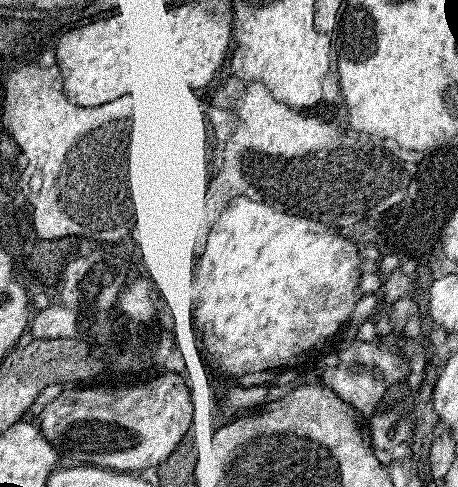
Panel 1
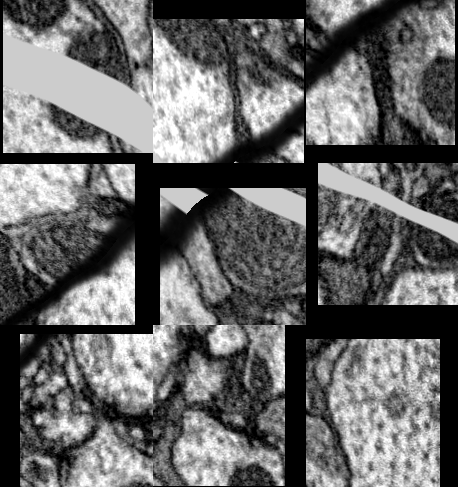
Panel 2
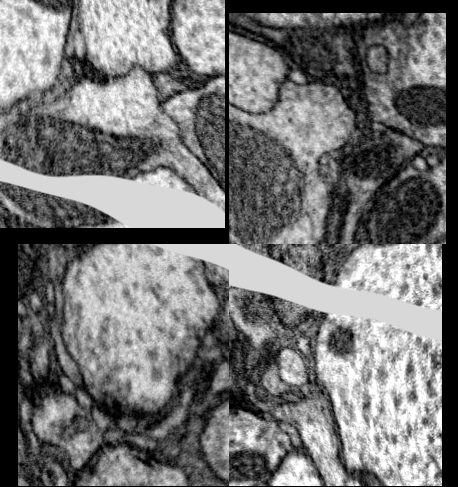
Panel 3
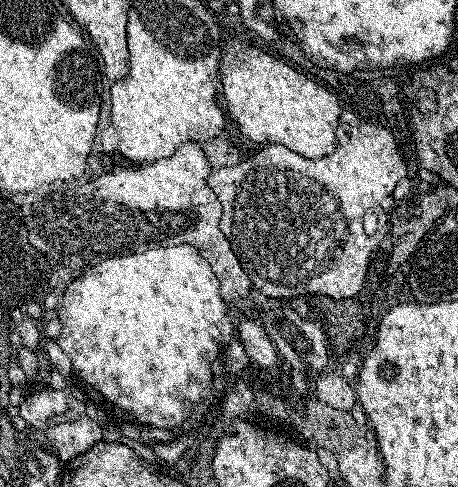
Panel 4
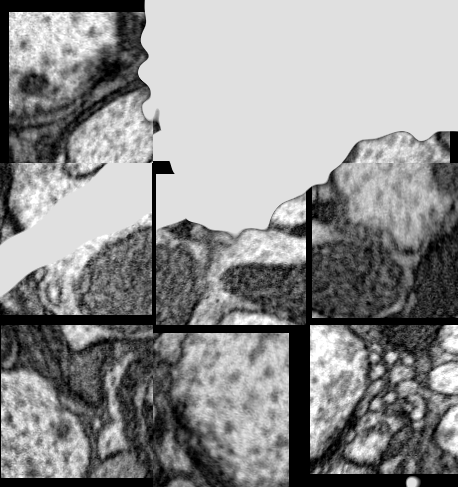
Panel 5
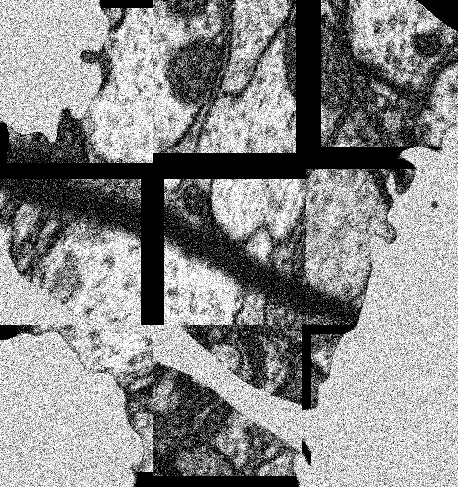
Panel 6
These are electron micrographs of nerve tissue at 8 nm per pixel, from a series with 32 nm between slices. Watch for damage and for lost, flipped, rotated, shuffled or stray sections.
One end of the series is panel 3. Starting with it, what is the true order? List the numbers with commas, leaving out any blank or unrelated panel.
3, 4, 1, 5, 6, 2

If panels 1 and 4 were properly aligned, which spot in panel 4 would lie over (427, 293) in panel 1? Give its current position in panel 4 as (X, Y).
(0, 345)

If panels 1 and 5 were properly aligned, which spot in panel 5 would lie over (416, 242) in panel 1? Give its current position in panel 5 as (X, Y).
(415, 341)

